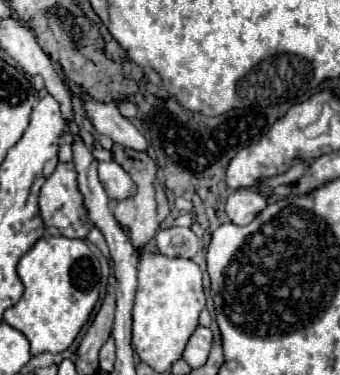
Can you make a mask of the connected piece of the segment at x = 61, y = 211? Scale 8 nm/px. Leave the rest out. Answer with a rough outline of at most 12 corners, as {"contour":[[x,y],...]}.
{"contour":[[73,162],[45,180],[39,210],[45,228],[87,238],[95,228]]}

